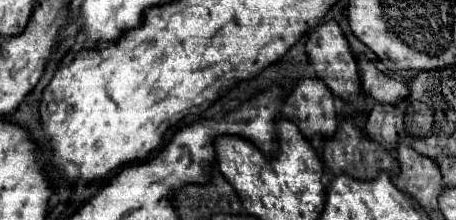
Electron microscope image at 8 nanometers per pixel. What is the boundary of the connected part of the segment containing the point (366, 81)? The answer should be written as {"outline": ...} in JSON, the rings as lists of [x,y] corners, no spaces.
{"outline":[[[359,57],[357,65],[361,71],[363,91],[367,95],[371,95],[377,103],[397,103],[397,99],[403,99],[405,95],[409,95],[409,89],[403,81],[389,79],[373,63],[369,63],[365,57]]]}

